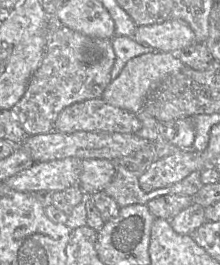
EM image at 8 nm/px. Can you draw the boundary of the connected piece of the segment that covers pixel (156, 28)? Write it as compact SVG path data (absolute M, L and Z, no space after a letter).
M183 20L137 26L133 40L160 52L176 53L196 43L194 32Z

